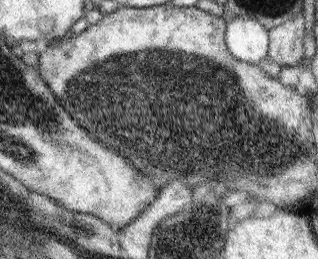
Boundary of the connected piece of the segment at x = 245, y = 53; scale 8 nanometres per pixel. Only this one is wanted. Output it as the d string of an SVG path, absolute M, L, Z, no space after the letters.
M228 18L225 30L227 50L241 62L265 63L268 61L268 30L253 18Z

